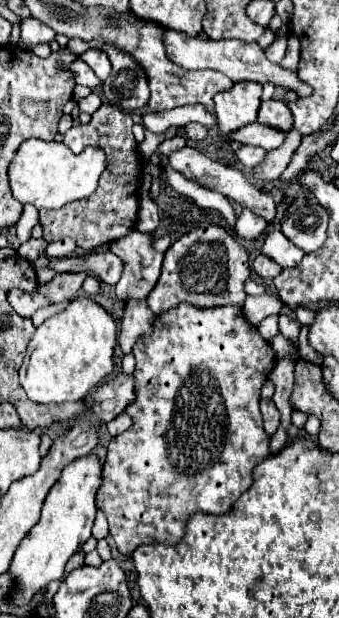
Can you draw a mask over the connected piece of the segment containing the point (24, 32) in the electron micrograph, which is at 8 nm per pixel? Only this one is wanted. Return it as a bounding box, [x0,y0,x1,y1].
[18,17,56,49]

